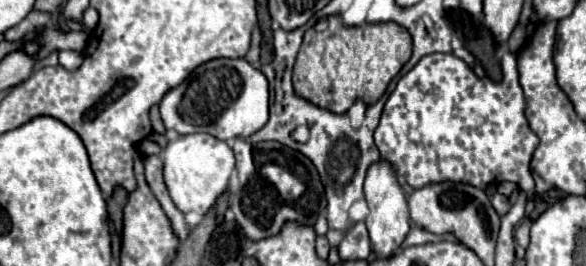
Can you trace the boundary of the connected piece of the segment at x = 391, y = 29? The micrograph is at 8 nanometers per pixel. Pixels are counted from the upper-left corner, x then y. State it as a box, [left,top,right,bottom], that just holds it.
[293,16,411,114]

